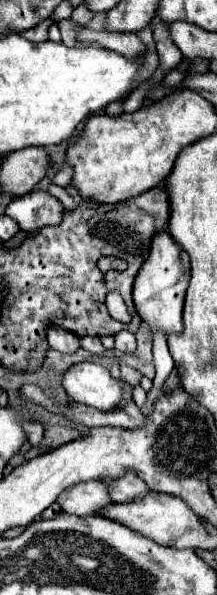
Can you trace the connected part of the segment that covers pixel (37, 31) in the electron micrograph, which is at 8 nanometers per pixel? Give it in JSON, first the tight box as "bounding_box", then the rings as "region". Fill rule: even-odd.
{"bounding_box":[22,17,52,41],"region":[[[48,17],[48,19],[44,19],[42,23],[38,23],[36,27],[34,27],[34,31],[28,31],[28,33],[22,33],[24,37],[28,37],[30,41],[46,41],[48,39],[48,27],[52,25],[52,19]]]}

